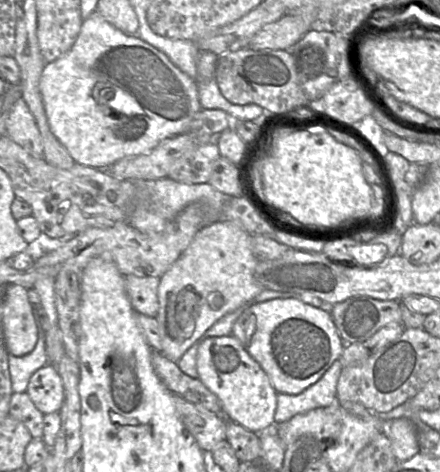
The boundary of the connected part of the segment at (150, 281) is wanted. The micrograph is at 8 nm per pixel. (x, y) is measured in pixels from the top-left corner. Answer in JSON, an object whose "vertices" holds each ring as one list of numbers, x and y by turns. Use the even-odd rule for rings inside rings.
{"vertices":[[132,274,124,277,126,292,134,310,150,317,157,317,160,278,154,276,140,277]]}

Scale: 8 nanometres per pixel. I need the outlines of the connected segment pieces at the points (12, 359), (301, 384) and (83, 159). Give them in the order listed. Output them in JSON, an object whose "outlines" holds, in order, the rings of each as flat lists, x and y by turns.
{"outlines":[[[33,310,33,315,38,328,38,340,34,350,22,357,12,354,8,356,12,390,14,393,27,391,29,380,34,372,49,363,46,352,45,330,35,310]],[[272,299,247,308,234,322,233,335,260,365,277,393,297,395,315,384,339,360,344,348,328,308,318,308,294,299]],[[97,11,84,20,73,47,67,54,52,62,47,62,39,82,46,116,52,133,69,152,76,163,98,169,108,169,118,160,132,155,140,155,154,149,161,141,186,132,186,126,193,116,202,109,199,102,197,81,175,66,159,49,142,40,138,35,128,35,106,21]]]}

